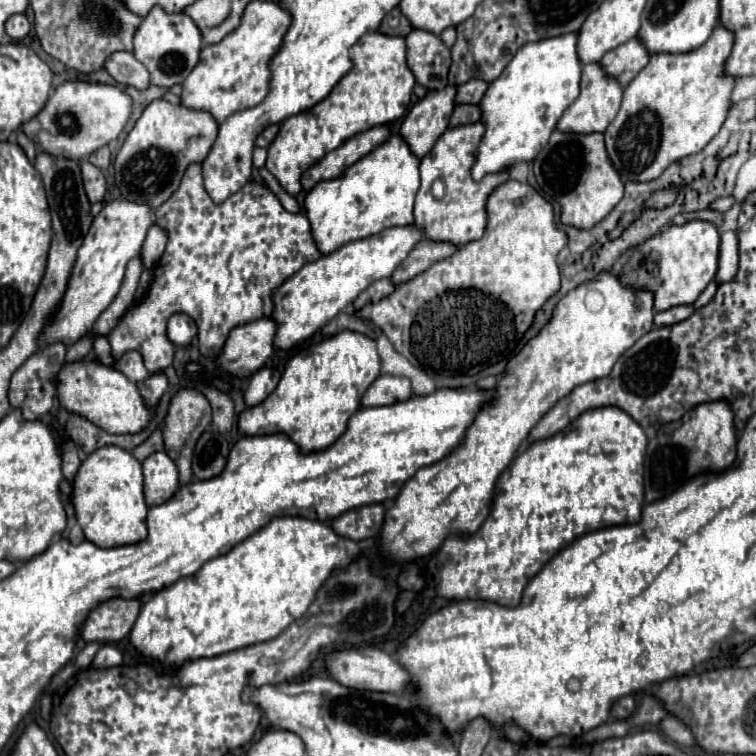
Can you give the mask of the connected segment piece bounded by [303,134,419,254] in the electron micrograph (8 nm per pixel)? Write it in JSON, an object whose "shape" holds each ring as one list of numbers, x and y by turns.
{"shape":[[395,134,387,142,377,146,373,152,363,156,359,162,349,166,341,176,319,182,305,196,303,206,307,218,311,220,311,236,315,236,315,244,319,252,331,254,347,242,379,234,385,228,413,224,413,202,417,190,419,190,419,158,415,158,409,146,403,142,403,138]]}

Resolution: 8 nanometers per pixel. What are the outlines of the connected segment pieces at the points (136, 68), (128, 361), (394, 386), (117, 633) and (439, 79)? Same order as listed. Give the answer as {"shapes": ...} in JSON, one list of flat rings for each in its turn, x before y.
{"shapes":[[[113,52,105,60,105,70,123,86,135,86,137,90,145,90,149,86,147,68,139,64,131,52]],[[125,352,117,362,115,362,115,368,119,372,123,372,131,382,141,382,149,376,145,364,143,364,143,358,139,352]],[[383,374,371,384,371,388,363,394,361,406,379,406,379,404,395,404,395,400,407,400,411,396,409,378]],[[113,598,99,604,85,620,81,628,81,638,85,642,119,642,123,640,141,610,141,600,121,600]],[[411,30,407,34,407,66,415,82,427,92,443,90,447,86,447,72,451,66,451,52,439,36,425,30]]]}

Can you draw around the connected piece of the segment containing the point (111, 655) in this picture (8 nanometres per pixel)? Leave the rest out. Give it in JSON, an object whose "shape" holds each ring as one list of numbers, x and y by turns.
{"shape":[[103,646,97,654,95,654,95,658,93,658,93,662,91,662,91,666,95,666,95,668,113,668,113,666,119,666,123,662,123,656,121,656,121,652,115,648,115,646]]}

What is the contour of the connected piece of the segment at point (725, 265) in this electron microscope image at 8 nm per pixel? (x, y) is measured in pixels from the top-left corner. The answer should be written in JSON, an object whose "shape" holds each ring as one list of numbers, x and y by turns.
{"shape":[[721,232,721,252,719,252,719,270,717,270,717,284,729,282,737,274,739,264,739,246,735,232]]}

